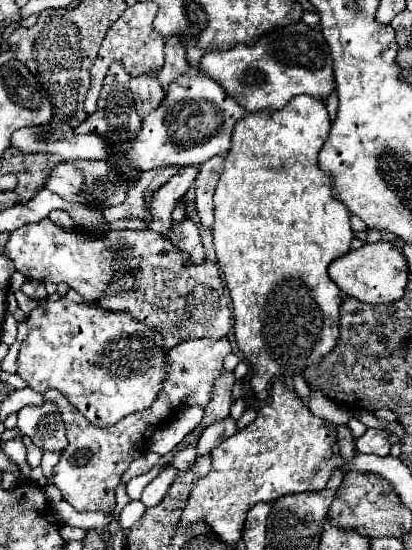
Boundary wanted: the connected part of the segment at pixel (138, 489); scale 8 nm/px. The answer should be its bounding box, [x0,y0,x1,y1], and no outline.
[126,450,176,500]

